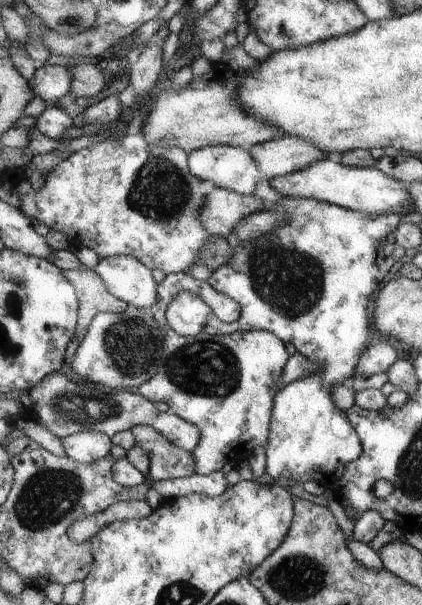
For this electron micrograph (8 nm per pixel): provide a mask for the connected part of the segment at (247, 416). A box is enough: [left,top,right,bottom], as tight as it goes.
[137,273,289,475]

